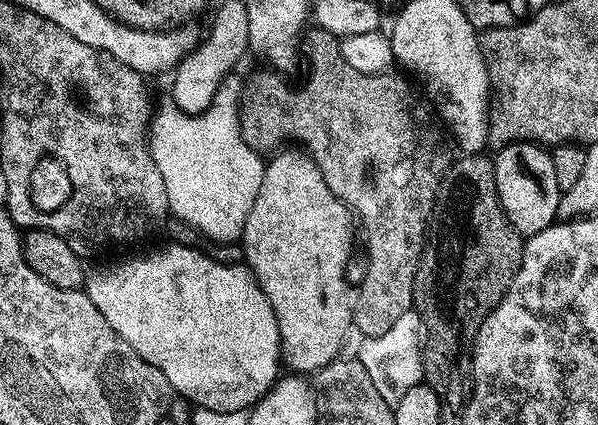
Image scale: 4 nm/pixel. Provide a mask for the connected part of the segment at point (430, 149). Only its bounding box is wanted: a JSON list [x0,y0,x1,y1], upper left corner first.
[238,28,448,336]

